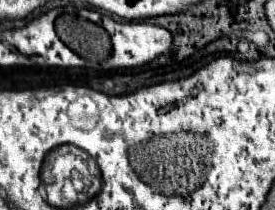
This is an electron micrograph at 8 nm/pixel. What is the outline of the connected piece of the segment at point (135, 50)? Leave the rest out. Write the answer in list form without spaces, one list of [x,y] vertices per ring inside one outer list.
[[[109,18],[109,30],[115,34],[115,68],[141,66],[171,48],[171,32],[145,20],[119,22]]]

